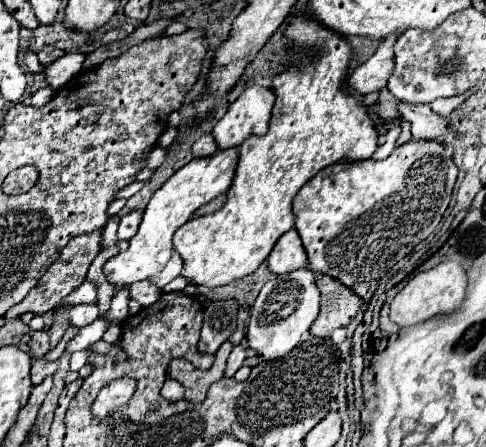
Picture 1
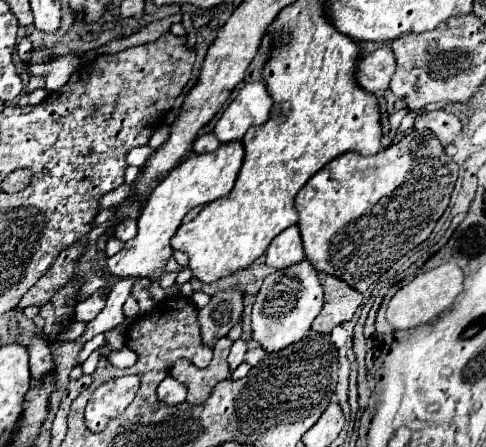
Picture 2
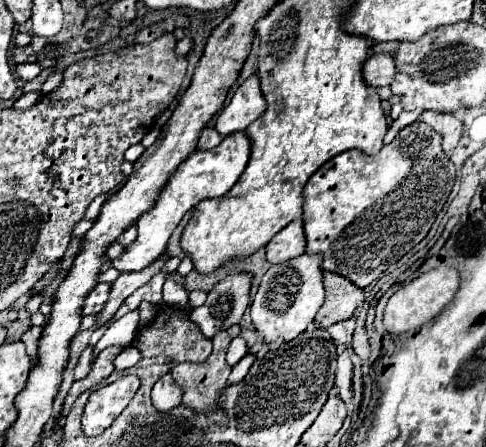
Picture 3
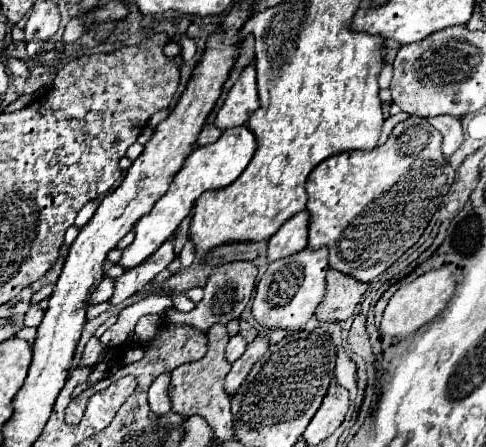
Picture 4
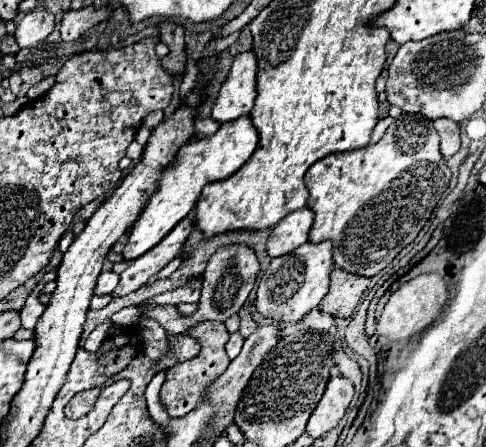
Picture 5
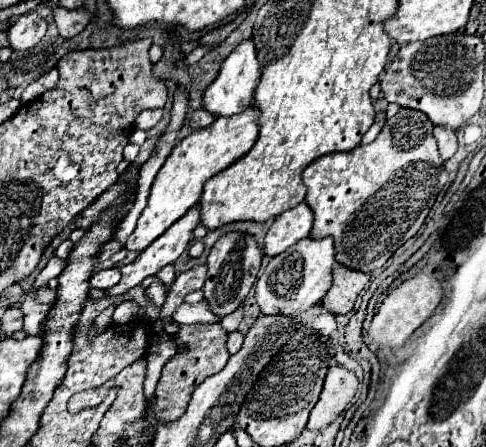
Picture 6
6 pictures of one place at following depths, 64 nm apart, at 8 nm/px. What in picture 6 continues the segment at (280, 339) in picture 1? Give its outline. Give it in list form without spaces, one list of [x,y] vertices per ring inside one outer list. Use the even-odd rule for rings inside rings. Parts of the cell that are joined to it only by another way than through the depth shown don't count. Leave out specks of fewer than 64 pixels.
[[[330,236],[324,240],[304,238],[300,240],[300,244],[294,244],[286,252],[274,256],[256,282],[256,302],[260,306],[260,312],[298,316],[310,306],[318,304],[332,286],[334,262],[334,244]]]

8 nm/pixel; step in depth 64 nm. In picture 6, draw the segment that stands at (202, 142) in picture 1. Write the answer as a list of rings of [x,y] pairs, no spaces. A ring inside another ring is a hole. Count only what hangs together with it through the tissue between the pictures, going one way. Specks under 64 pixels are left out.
[[[196,110],[196,112],[192,114],[192,118],[190,118],[192,130],[208,128],[208,126],[212,126],[212,122],[214,122],[214,116],[212,116],[208,110]]]

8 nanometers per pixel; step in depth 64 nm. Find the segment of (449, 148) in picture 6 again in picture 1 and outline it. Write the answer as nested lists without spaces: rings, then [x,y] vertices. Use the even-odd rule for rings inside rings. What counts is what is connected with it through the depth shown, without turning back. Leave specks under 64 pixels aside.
[[[396,104],[398,114],[412,124],[412,136],[416,140],[442,140],[448,132],[448,118],[442,118],[430,110],[428,104]]]

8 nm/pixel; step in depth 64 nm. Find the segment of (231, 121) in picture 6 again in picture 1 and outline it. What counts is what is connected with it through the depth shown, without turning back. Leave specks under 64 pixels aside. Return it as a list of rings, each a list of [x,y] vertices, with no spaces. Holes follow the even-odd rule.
[[[232,148],[232,150],[220,150],[208,158],[196,158],[186,166],[182,166],[160,190],[154,192],[150,204],[144,210],[144,218],[138,228],[138,234],[130,240],[128,250],[120,252],[118,256],[110,258],[104,264],[106,280],[116,290],[128,288],[132,282],[138,280],[150,280],[158,288],[164,288],[168,282],[180,276],[182,258],[172,246],[172,236],[182,224],[186,224],[196,214],[200,206],[228,192],[234,180],[236,164],[238,164],[238,148]]]

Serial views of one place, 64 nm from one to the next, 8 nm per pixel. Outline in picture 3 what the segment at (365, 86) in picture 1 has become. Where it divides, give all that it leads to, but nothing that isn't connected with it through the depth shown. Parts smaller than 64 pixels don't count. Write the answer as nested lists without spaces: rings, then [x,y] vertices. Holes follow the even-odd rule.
[[[386,52],[372,54],[362,66],[362,76],[364,76],[364,82],[372,88],[390,86],[392,78],[394,78],[394,58],[392,58],[392,54],[386,54]]]

